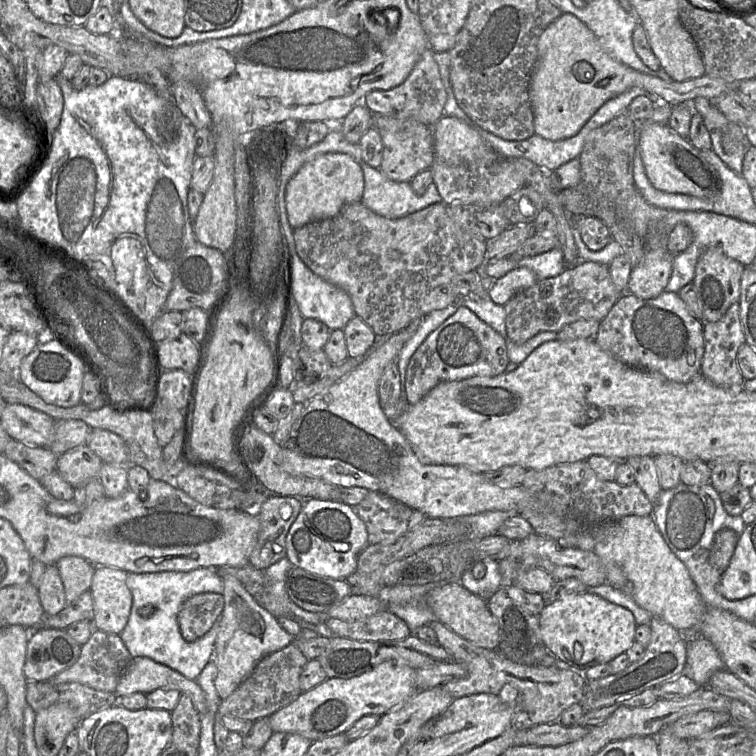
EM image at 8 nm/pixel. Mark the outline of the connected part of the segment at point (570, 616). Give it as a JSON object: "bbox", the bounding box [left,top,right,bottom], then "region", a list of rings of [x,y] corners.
{"bbox":[539,591,636,673],"region":[[[587,591],[546,604],[539,618],[544,646],[553,656],[580,673],[596,665],[608,664],[626,652],[635,641],[636,627],[635,618],[628,609]]]}

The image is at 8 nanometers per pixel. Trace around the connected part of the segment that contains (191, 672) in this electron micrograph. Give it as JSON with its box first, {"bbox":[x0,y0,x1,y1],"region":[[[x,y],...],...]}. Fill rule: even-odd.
{"bbox":[119,568,224,680],"region":[[[198,568],[188,572],[127,574],[127,586],[132,593],[133,603],[128,623],[119,635],[133,658],[151,658],[190,680],[197,680],[204,667],[213,658],[215,641],[220,628],[220,617],[203,637],[194,642],[187,642],[180,632],[178,613],[181,605],[193,595],[200,593],[223,594],[224,583],[216,569]],[[144,606],[154,607],[153,614],[148,618],[141,617],[138,612]]]}

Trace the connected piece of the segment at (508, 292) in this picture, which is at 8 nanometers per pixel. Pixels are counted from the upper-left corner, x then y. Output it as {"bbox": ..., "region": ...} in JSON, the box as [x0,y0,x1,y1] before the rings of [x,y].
{"bbox":[488,267,538,306],"region":[[[519,267],[495,280],[488,291],[488,296],[494,303],[504,306],[514,295],[533,286],[536,282],[538,280],[530,269]]]}

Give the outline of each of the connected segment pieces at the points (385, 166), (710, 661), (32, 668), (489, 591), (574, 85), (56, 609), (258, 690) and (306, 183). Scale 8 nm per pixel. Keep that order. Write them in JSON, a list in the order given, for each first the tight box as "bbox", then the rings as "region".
[{"bbox":[374,115,435,182],"region":[[[374,115],[374,126],[383,142],[380,171],[394,182],[411,182],[419,173],[431,168],[435,160],[433,127],[414,119],[396,119]]]},{"bbox":[682,638,725,687],"region":[[[706,638],[690,639],[686,643],[686,652],[686,665],[682,675],[694,680],[701,687],[707,687],[711,676],[725,669],[718,651]]]},{"bbox":[23,629,81,682],"region":[[[35,629],[29,636],[23,669],[27,682],[53,679],[78,660],[81,648],[66,629]]]},{"bbox":[459,557,504,601],"region":[[[488,557],[482,562],[485,571],[482,579],[475,579],[470,572],[471,568],[468,568],[462,574],[459,582],[469,592],[487,601],[489,597],[504,583],[502,583],[498,560]]]},{"bbox":[529,13,736,141],"region":[[[562,13],[543,31],[538,40],[537,50],[537,63],[529,82],[534,132],[553,141],[564,140],[576,135],[605,102],[632,87],[643,88],[671,105],[691,104],[697,97],[715,99],[730,89],[736,89],[736,84],[729,84],[722,78],[707,74],[677,82],[664,81],[658,77],[636,71],[614,59],[601,45],[594,33],[581,20],[570,13]]]},{"bbox":[39,565,67,616],"region":[[[55,565],[47,566],[39,590],[39,598],[46,616],[61,612],[67,605],[64,584]]]},{"bbox":[214,639,308,753],"region":[[[296,639],[285,648],[274,652],[256,665],[253,672],[226,699],[221,701],[214,724],[214,742],[218,753],[223,751],[229,730],[223,725],[221,718],[230,716],[241,720],[256,721],[268,718],[273,713],[293,702],[301,693],[300,675],[308,659],[300,651]]]},{"bbox":[285,153,363,229],"region":[[[341,153],[319,155],[304,164],[286,186],[285,204],[289,224],[296,229],[310,222],[333,218],[346,205],[360,202],[363,191],[363,172],[350,156]]]}]

